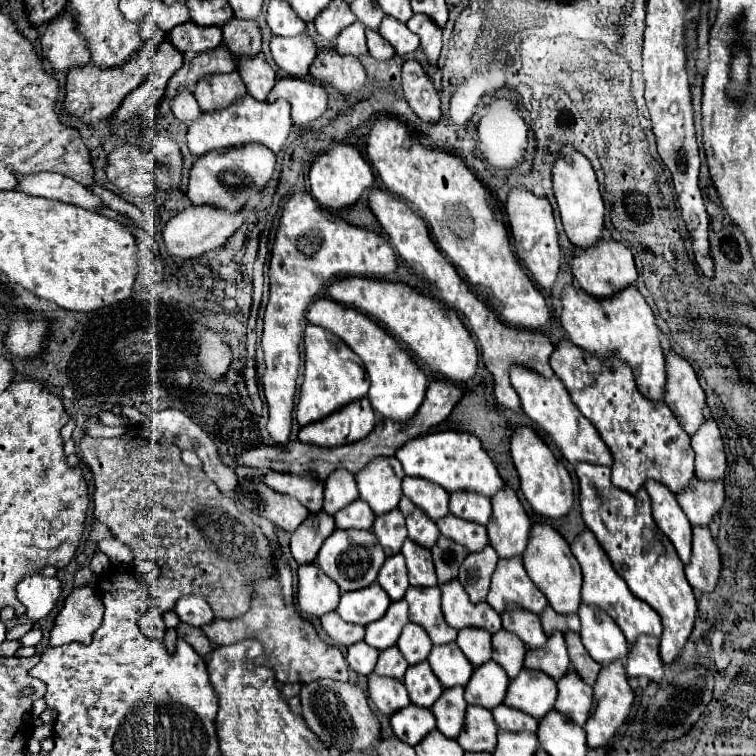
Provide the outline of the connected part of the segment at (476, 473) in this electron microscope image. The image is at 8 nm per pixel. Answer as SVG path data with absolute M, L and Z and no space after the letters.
M455 431L429 433L419 439L411 439L411 443L405 443L395 453L395 457L401 461L407 475L437 483L447 493L475 491L485 497L493 497L505 485L497 473L495 463L491 461L491 457L487 455L487 451L479 443L479 439L471 433L455 433Z

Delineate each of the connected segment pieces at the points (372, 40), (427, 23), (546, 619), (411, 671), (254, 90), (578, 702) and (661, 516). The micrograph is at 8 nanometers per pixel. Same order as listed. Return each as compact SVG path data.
M367 29L367 47L371 57L375 57L377 61L389 61L395 57L393 47L377 31L371 31L371 29Z
M413 15L409 19L407 27L419 35L427 61L437 63L439 53L441 53L441 29L427 15Z
M547 607L547 609L543 611L543 615L541 615L541 625L543 625L545 635L551 635L553 631L565 633L565 631L569 631L572 627L575 628L575 625L571 624L568 619L572 619L573 623L576 621L576 632L579 632L580 621L578 620L577 614L561 615L555 613L551 607Z
M427 661L409 667L407 675L403 677L403 683L409 691L411 703L419 705L419 707L429 709L439 699L439 695L443 693L443 687L441 687L439 679L435 679L435 673L431 671Z
M263 53L243 59L239 63L239 75L247 87L247 93L257 101L265 101L275 85L275 71L265 61Z
M569 671L557 683L557 689L559 697L555 709L573 723L579 723L583 727L593 707L593 689L575 671Z
M647 481L645 489L647 493L651 491L653 519L657 527L671 539L679 559L687 565L691 559L691 523L687 523L683 509L679 507L675 495L667 491L667 487L655 481Z

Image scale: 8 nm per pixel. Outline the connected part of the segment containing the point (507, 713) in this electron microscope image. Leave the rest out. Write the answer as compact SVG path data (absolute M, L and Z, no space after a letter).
M499 705L495 707L493 711L493 717L495 717L495 723L499 729L505 729L505 731L513 731L513 733L519 733L519 731L531 731L531 733L537 733L537 721L531 717L531 715L525 715L523 711L517 711L517 709L511 709L507 705Z

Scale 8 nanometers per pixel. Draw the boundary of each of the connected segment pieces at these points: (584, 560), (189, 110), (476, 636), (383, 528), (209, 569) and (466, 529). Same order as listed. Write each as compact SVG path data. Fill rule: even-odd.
M585 529L585 531L575 539L575 543L571 545L571 551L573 551L575 559L579 561L579 565L581 565L581 569L583 569L583 589L581 589L581 599L583 599L583 603L595 605L595 607L607 611L607 615L619 625L619 629L623 631L625 639L627 639L631 645L637 641L639 635L661 637L663 627L661 627L659 615L657 615L647 603L643 603L641 599L637 599L637 597L629 591L627 583L615 573L615 569L613 569L613 565L611 565L611 561L609 561L609 557L607 557L607 553L601 549L601 545L597 543L595 535L591 535L589 529Z
M183 89L183 91L171 101L171 111L173 111L173 115L175 115L179 121L183 121L185 125L189 125L191 121L195 121L195 119L201 115L201 109L199 109L193 93L187 91L187 89Z
M477 627L461 629L457 645L473 667L481 667L483 663L487 663L487 659L491 659L491 633L487 633L485 629Z
M393 509L387 515L377 517L375 523L373 523L373 533L377 535L377 539L379 539L387 557L399 553L403 541L407 539L403 513L399 509Z
M131 425L119 439L91 439L83 435L77 445L77 455L93 473L95 519L103 523L117 541L131 547L135 557L153 559L161 567L157 587L151 591L153 605L161 613L173 609L183 595L205 597L215 615L223 619L239 617L249 609L251 587L247 581L269 573L269 541L255 521L243 513L231 497L223 495L201 469L189 467L181 461L179 447L171 447L171 443L163 439L153 441L141 433L141 427Z
M449 513L447 517L437 521L437 527L441 535L455 539L455 543L467 547L469 553L479 553L487 545L487 531L485 527L479 527L479 523L457 519Z

